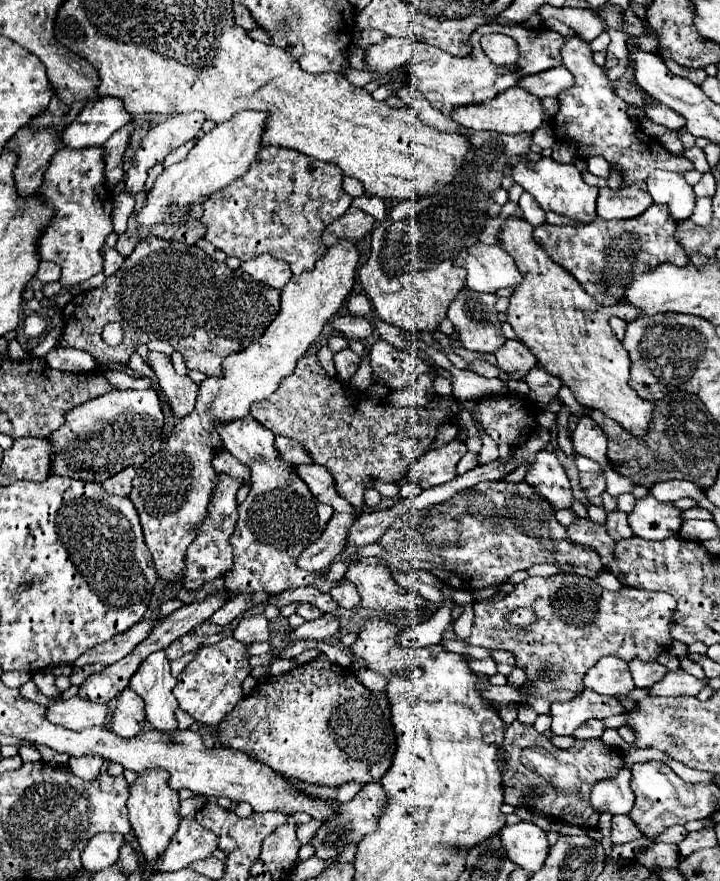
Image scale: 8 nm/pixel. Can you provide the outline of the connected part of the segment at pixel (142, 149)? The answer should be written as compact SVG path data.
M189 112L189 114L177 114L167 118L163 124L157 124L147 132L147 136L141 140L133 164L127 172L125 186L129 192L137 194L143 190L147 172L165 160L165 156L173 150L177 150L181 144L193 140L197 132L201 130L201 124L205 122L201 112Z

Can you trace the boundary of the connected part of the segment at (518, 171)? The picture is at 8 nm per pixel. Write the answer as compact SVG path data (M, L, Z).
M541 158L537 162L521 160L519 164L513 166L513 180L521 184L523 190L529 192L545 212L555 212L581 224L589 224L597 218L595 200L599 190L583 182L581 172L577 170L575 164L559 164L553 158Z

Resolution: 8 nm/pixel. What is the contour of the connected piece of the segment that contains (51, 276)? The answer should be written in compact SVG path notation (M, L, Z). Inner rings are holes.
M41 262L41 264L39 264L37 278L39 278L43 284L49 284L49 282L59 280L59 274L61 274L61 268L55 266L53 262Z

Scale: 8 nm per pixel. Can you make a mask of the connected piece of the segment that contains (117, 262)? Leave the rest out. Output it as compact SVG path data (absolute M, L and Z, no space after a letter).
M103 246L103 274L105 276L111 276L119 270L119 266L123 264L123 256L115 250L115 248L109 248L109 246Z

